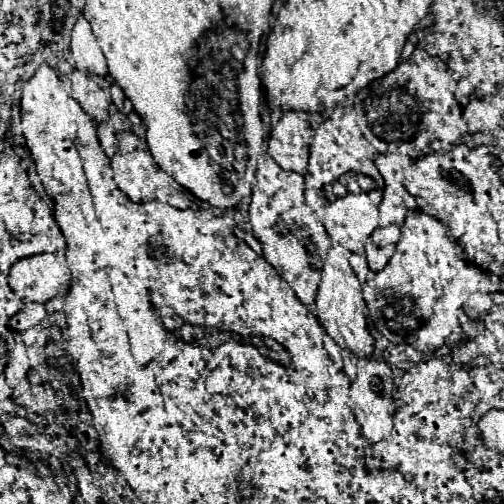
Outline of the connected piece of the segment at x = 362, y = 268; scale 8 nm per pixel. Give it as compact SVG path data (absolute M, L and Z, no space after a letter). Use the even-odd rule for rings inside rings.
M350 254L348 262L350 262L350 266L352 266L354 274L358 276L358 280L360 280L362 284L366 284L366 282L374 276L374 272L370 270L368 260L366 260L366 256L364 256L364 254Z

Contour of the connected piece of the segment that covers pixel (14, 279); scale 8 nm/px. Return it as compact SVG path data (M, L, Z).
M52 252L22 256L10 270L10 286L20 296L34 302L46 302L54 298L62 287L62 282L70 279L64 256Z

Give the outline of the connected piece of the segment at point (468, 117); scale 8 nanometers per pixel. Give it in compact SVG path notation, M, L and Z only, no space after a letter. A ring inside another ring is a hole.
M476 96L464 108L464 122L472 134L492 132L502 124L502 114L496 104L490 104Z

